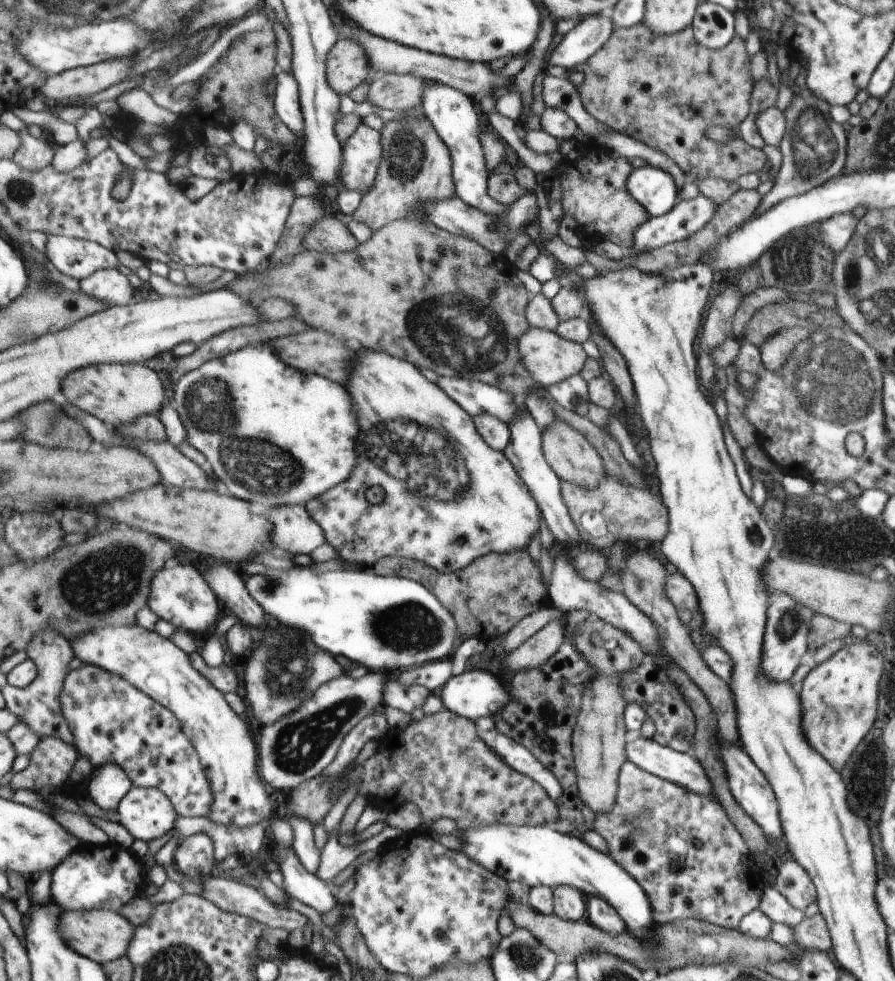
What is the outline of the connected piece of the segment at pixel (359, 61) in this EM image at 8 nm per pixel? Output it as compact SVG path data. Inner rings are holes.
M341 38L328 56L328 81L339 94L349 94L361 82L369 82L377 75L367 62L366 54L357 43Z

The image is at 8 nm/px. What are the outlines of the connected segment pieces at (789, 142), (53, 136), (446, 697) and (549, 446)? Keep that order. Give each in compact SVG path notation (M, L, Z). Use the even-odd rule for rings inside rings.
M794 94L789 108L783 112L786 132L777 146L781 153L781 162L771 190L760 198L753 211L753 217L768 211L782 200L802 195L841 174L846 159L846 132L829 116L829 107L824 100L815 95L800 98Z
M51 106L37 112L28 110L26 107L18 107L13 110L13 113L29 126L36 124L49 141L53 141L59 146L79 139L75 125L61 120Z
M482 668L449 677L439 698L443 708L472 721L494 717L493 712L501 710L509 702L503 684Z
M554 418L541 433L541 450L553 474L560 481L574 483L580 487L590 489L598 485L599 479L606 476L602 457L591 442L579 431L576 431L563 419Z

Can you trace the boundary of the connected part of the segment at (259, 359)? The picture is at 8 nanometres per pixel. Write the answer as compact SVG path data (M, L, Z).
M270 342L250 344L248 347L223 358L210 360L201 368L183 375L173 390L175 408L186 426L188 441L196 449L199 449L209 461L208 470L227 486L233 497L244 500L261 512L266 512L276 506L306 505L309 501L326 493L330 488L345 482L356 463L357 455L354 453L353 444L355 434L357 434L357 421L353 416L353 410L351 410L351 401L346 387L342 383L333 382L331 379L316 374L304 373L289 366L278 357Z

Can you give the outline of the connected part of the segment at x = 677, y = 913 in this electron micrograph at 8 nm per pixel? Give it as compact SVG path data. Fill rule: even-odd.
M626 761L618 773L614 805L607 812L594 814L592 830L605 840L610 857L646 891L657 925L697 919L737 929L747 912L760 904L761 888L764 888L760 874L753 860L745 856L742 835L729 826L728 815L721 807L707 795L695 794Z

